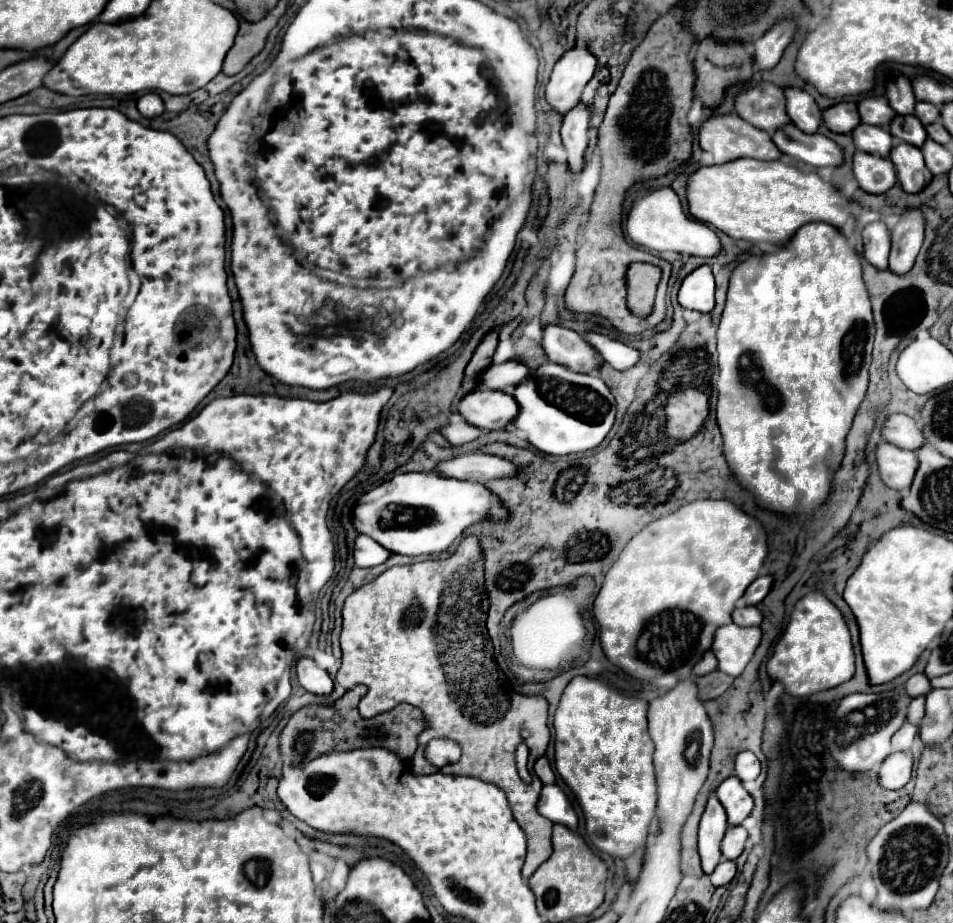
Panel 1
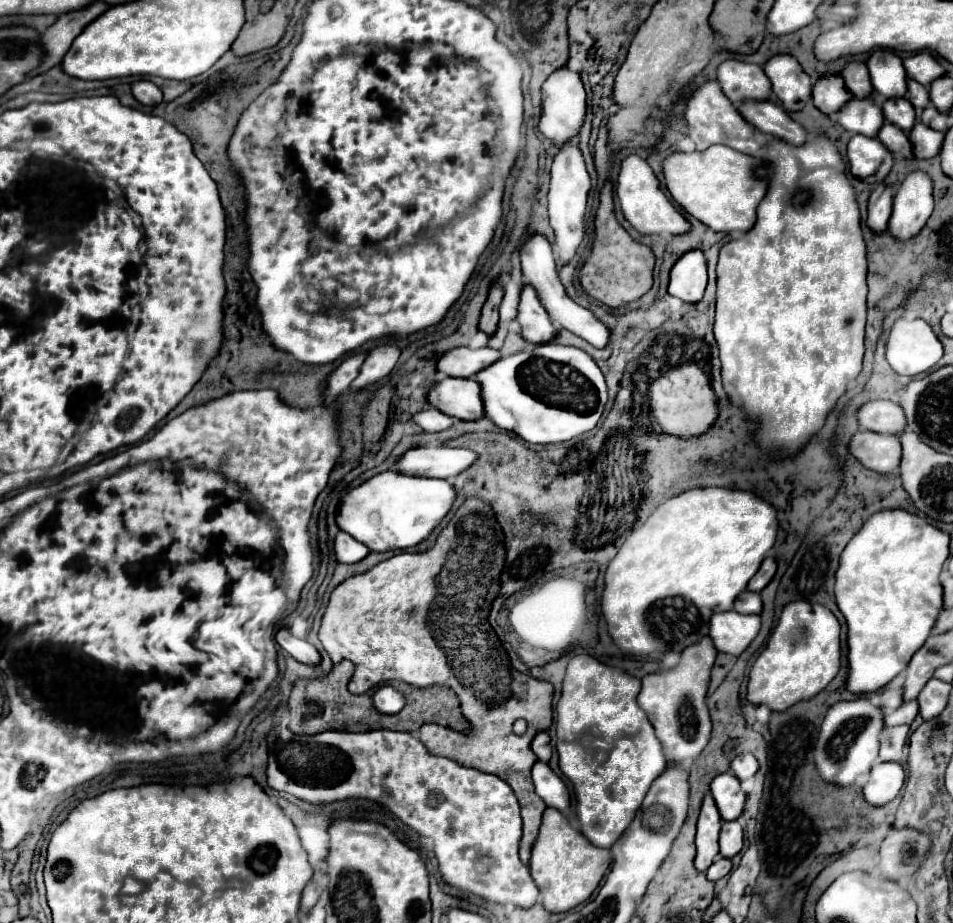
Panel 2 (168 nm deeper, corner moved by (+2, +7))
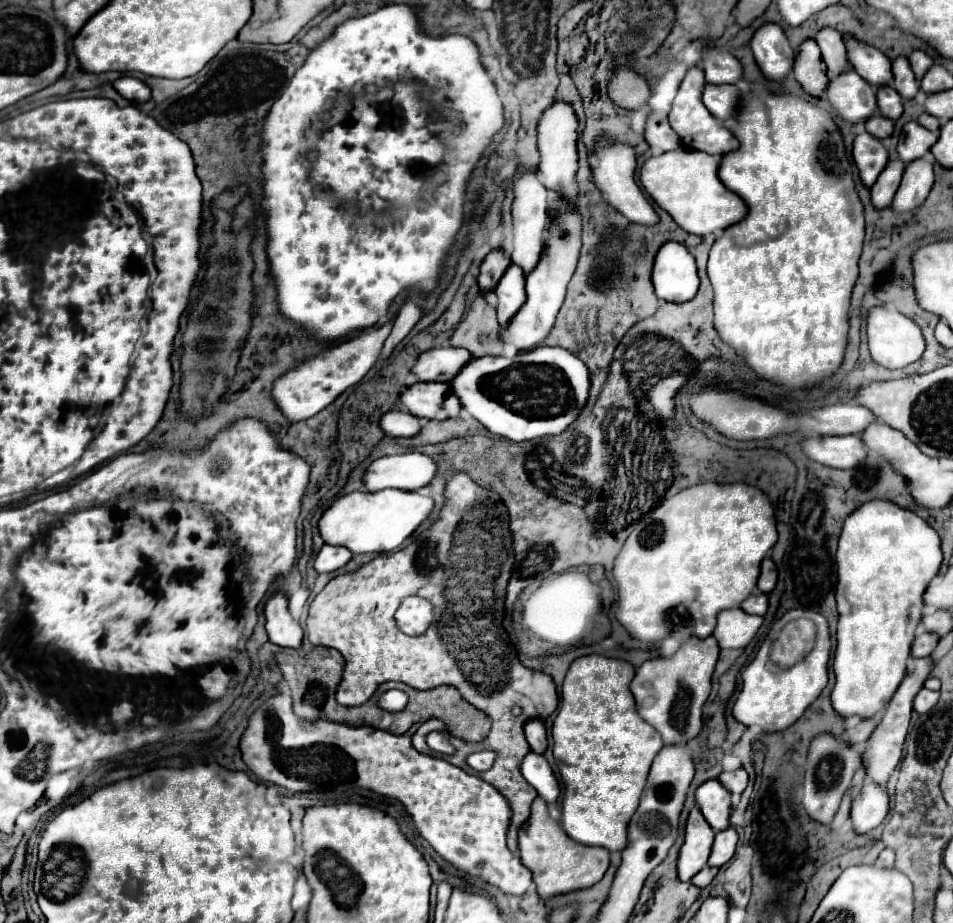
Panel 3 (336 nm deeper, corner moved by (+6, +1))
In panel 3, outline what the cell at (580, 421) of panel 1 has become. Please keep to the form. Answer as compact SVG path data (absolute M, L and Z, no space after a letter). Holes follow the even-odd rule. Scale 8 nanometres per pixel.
M538 346L514 358L472 358L450 380L462 408L492 434L512 442L562 434L576 418L588 398L590 374L584 362L564 348Z

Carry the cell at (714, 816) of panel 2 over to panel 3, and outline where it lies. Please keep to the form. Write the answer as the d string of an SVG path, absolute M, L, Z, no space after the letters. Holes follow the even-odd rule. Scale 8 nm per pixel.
M698 808L690 810L690 816L686 820L686 834L684 834L684 844L680 846L678 852L678 862L676 862L676 872L682 882L690 880L698 870L706 866L706 860L710 856L714 832L702 818Z

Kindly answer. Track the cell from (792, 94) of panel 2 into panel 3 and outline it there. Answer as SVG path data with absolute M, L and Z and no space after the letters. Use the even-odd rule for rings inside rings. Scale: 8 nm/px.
M776 22L762 24L754 32L750 46L752 46L754 58L766 78L782 82L792 72L794 50L780 24L776 24Z

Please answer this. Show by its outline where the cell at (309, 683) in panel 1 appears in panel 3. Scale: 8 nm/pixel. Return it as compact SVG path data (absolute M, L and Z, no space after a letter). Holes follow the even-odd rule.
M274 592L264 604L266 630L270 642L284 648L300 648L302 628L288 610L288 598L284 592Z

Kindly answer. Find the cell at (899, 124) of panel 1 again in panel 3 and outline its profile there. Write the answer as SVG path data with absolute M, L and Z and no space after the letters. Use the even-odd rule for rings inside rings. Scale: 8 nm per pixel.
M880 86L878 88L878 112L886 114L890 120L898 120L902 114L902 98L898 92L894 92L892 86Z

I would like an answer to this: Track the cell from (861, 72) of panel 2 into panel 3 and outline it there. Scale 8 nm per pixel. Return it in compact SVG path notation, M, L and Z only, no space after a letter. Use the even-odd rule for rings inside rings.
M820 28L814 40L822 50L822 60L828 66L828 76L838 76L842 70L850 68L840 32L836 32L834 28Z

